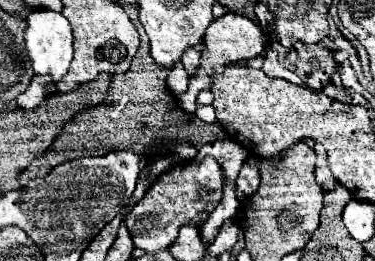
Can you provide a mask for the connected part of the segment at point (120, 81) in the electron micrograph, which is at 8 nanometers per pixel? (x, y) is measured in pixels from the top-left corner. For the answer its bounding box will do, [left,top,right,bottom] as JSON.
[23,25,227,185]

